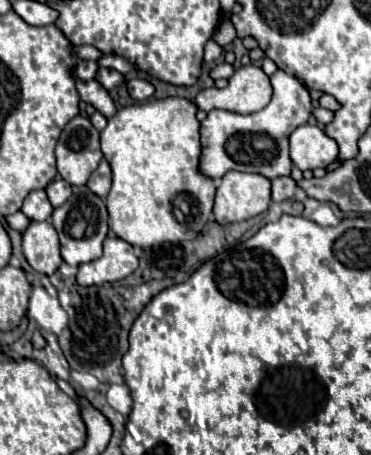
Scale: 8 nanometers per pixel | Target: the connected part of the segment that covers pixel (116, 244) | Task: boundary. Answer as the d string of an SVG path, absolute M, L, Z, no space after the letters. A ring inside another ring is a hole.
M107 238L103 242L103 256L79 266L77 282L81 286L117 282L127 278L137 268L137 264L139 260L129 242L119 238Z

